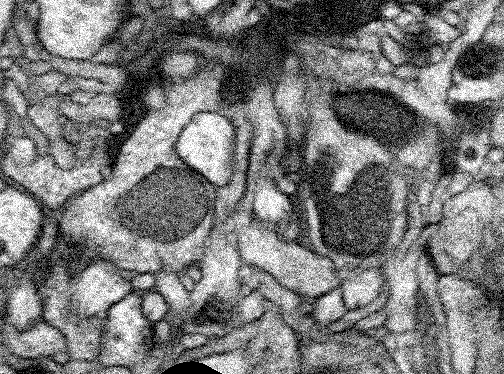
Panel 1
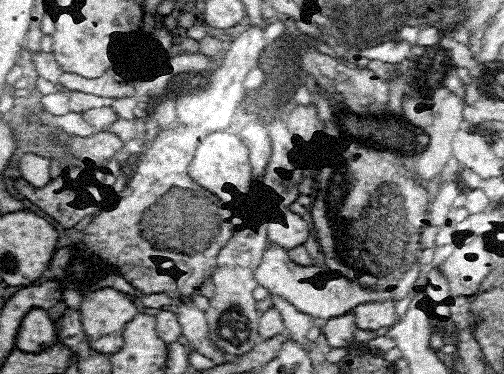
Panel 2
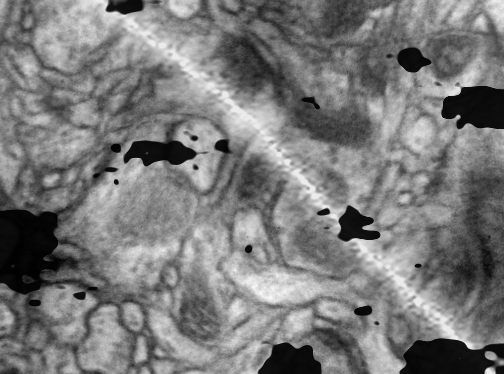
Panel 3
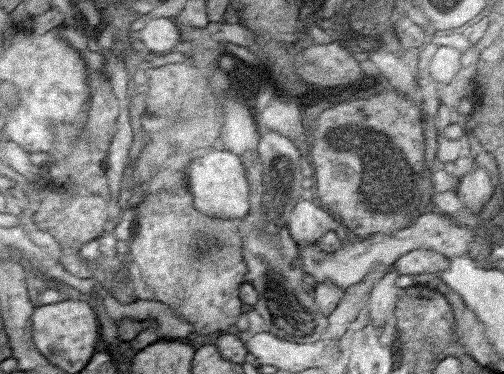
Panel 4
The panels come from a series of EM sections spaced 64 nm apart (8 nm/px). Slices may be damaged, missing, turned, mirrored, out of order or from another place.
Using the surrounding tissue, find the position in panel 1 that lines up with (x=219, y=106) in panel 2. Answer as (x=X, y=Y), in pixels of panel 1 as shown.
(x=204, y=86)

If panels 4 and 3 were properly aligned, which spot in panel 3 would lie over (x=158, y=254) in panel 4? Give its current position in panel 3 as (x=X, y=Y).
(x=108, y=204)

